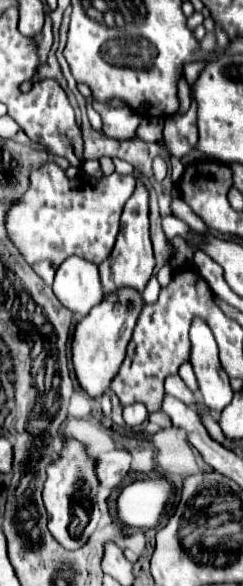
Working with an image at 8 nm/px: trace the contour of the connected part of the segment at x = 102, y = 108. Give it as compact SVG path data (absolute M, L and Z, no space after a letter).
M94 102L94 110L102 116L104 134L119 140L127 140L135 135L137 127L142 121L142 116L134 110L125 106L123 108L112 108L108 104Z

